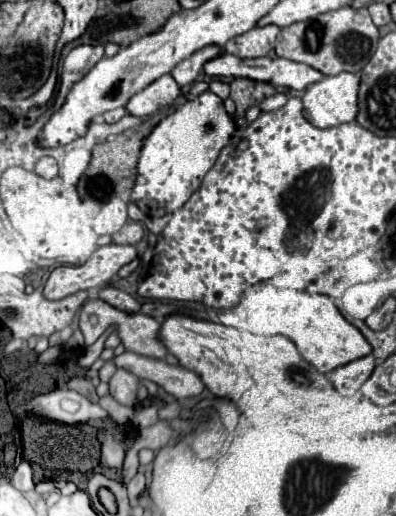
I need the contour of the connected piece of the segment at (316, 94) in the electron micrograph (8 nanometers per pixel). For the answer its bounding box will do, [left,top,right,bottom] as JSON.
[303,73,359,129]

